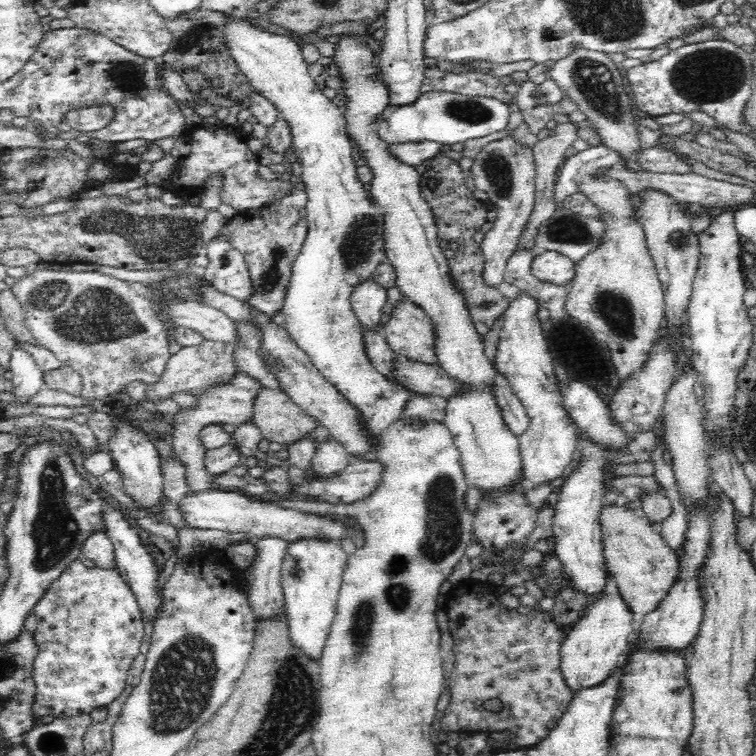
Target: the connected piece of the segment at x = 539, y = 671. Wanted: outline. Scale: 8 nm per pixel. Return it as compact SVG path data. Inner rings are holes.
M470 584L470 590L460 594L460 598L446 604L444 611L450 620L450 632L454 636L454 654L456 666L450 674L450 704L442 717L440 730L444 732L461 731L488 733L490 731L510 731L514 736L515 747L529 749L546 740L550 732L558 725L574 694L563 681L560 663L561 646L566 640L568 630L561 629L550 612L541 608L532 608L530 614L520 614L499 603L497 586L494 592L484 584ZM490 698L499 698L502 702L500 712L488 711L484 702Z

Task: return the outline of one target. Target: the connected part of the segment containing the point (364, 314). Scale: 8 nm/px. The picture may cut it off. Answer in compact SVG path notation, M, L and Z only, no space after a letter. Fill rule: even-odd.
M370 278L354 287L352 292L350 304L362 326L382 331L380 320L387 300L386 289Z

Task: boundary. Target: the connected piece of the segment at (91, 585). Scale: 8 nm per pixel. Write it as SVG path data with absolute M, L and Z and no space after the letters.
M75 558L73 561L70 561L69 565L59 574L59 578L56 578L54 582L50 584L50 587L46 590L46 594L38 600L33 610L37 618L37 628L33 635L36 639L36 643L38 643L38 652L33 662L35 697L32 710L34 718L44 718L44 716L48 716L48 714L52 714L55 718L72 718L84 714L89 715L92 710L108 706L115 698L118 698L118 696L122 694L122 691L127 685L126 676L130 665L140 652L140 642L142 642L142 636L144 636L144 625L142 624L142 615L137 597L115 566L94 566L88 568L80 562L80 559Z

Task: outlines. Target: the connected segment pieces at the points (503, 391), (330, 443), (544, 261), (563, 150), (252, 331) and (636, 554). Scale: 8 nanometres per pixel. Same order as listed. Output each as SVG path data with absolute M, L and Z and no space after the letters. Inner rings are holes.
M496 371L493 391L495 392L498 405L502 409L502 417L508 425L508 429L515 435L520 436L528 430L530 417L522 401L514 394L510 381L500 371Z
M329 436L326 440L318 442L311 467L314 473L321 476L321 478L330 478L330 475L346 468L351 458L343 444Z
M546 250L532 259L531 273L542 282L564 286L573 279L574 267L575 262L572 262L564 254Z
M568 122L559 123L556 128L552 130L552 134L545 139L536 141L533 149L533 157L535 158L535 205L534 210L530 213L526 224L523 226L522 232L517 242L516 253L521 251L533 251L536 247L536 234L540 232L542 224L554 214L556 210L556 202L553 199L553 186L555 178L557 177L558 168L565 161L567 155L572 152L572 142L576 142L578 137L578 130L576 125Z
M250 324L237 325L237 339L233 344L233 363L238 373L255 378L261 386L279 388L278 381L274 375L263 364L260 356L261 337L259 330Z
M604 504L598 516L607 573L616 582L620 597L637 618L637 622L654 610L678 578L677 554L654 529L634 510L616 504Z

